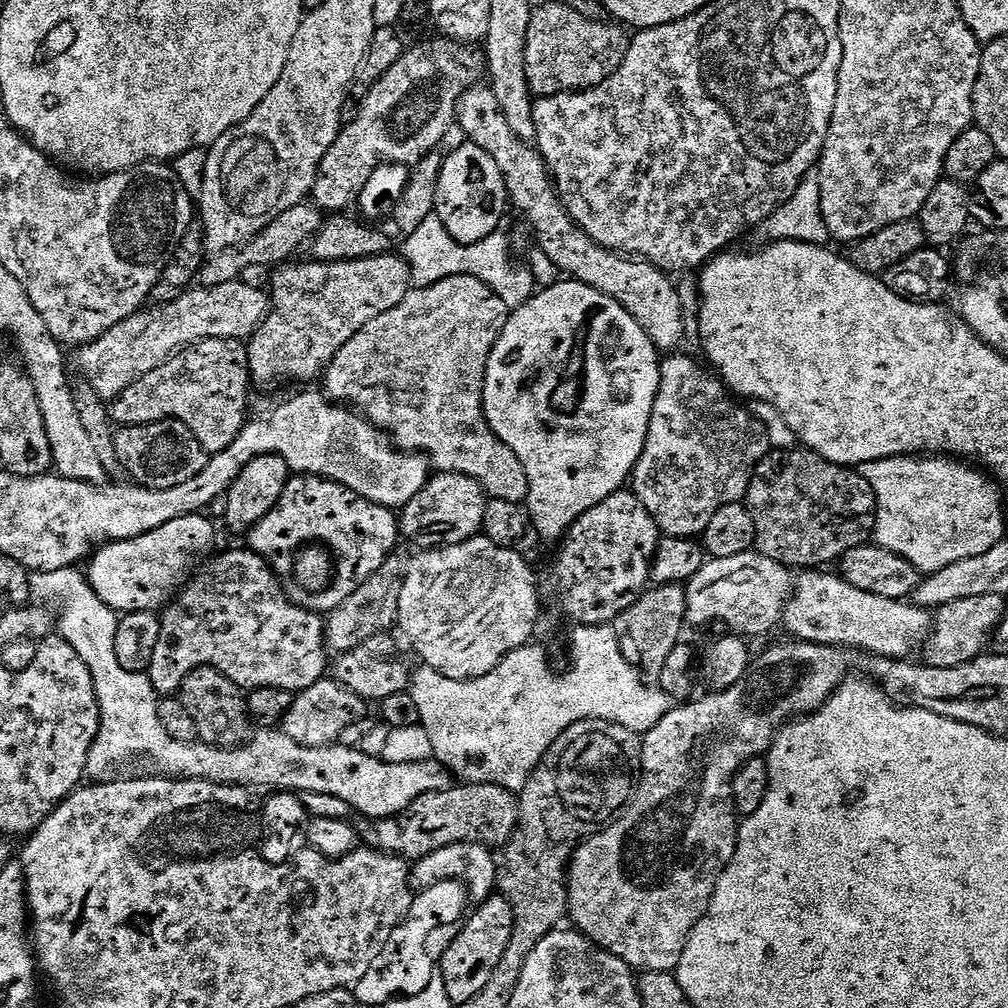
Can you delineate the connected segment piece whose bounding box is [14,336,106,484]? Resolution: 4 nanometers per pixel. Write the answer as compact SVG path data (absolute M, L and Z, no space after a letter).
M32 336L32 340L20 340L14 348L20 354L19 363L24 365L24 371L28 373L30 382L34 382L34 390L38 394L38 406L42 406L42 418L46 422L46 434L50 438L50 450L55 471L71 480L86 480L91 484L101 483L106 473L102 461L98 459L98 453L94 451L94 446L90 443L89 434L82 426L82 419L75 405L74 384L68 381L68 368L64 365L65 349L60 341L55 340L52 336Z

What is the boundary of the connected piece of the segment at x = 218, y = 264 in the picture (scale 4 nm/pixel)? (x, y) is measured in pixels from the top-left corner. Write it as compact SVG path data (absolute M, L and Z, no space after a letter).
M307 203L290 206L290 210L278 214L278 218L271 220L256 236L249 236L247 240L242 240L238 244L213 251L200 265L199 283L203 287L209 288L224 284L229 278L239 277L244 274L240 272L254 267L255 264L280 266L289 261L293 257L291 256L292 252L296 251L300 244L304 243L305 245L322 223L321 213L311 207L308 209L308 207Z

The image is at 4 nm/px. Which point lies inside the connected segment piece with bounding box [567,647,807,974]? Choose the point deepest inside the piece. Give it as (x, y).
(637, 887)

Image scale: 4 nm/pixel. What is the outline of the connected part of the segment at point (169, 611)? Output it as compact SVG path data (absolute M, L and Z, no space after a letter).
M236 548L221 556L213 555L163 609L158 646L154 646L154 654L146 669L146 675L157 693L179 693L184 679L196 668L205 666L224 672L245 690L274 687L299 694L325 679L327 672L324 671L330 668L325 617L304 604L295 604L282 589L276 588L276 582L272 579L273 565L259 552L245 548Z

